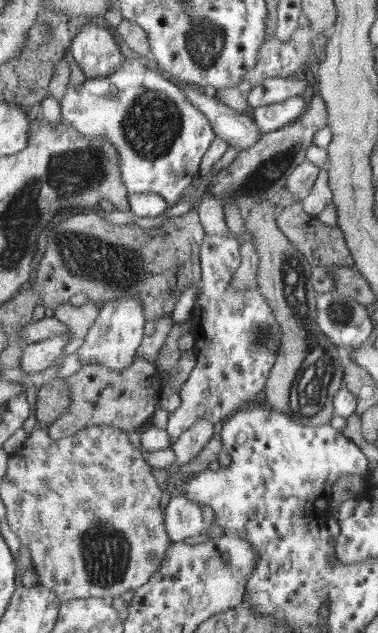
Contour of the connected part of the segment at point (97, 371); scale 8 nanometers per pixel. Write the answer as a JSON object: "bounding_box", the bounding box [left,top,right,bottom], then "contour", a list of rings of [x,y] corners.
{"bounding_box":[49,356,164,439],"contour":[[[136,356],[131,369],[121,372],[101,364],[85,366],[83,370],[66,378],[72,403],[68,411],[49,427],[55,439],[73,436],[87,427],[119,428],[131,433],[134,428],[143,427],[153,416],[159,404],[159,393],[164,385],[163,372],[145,358]]]}

